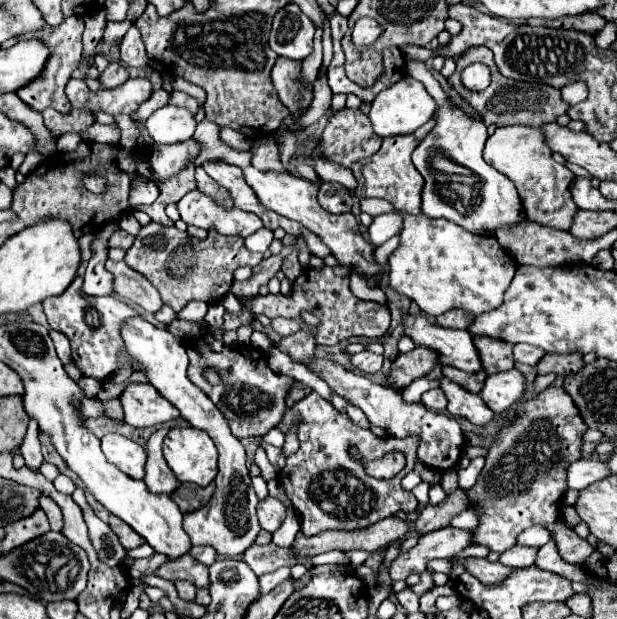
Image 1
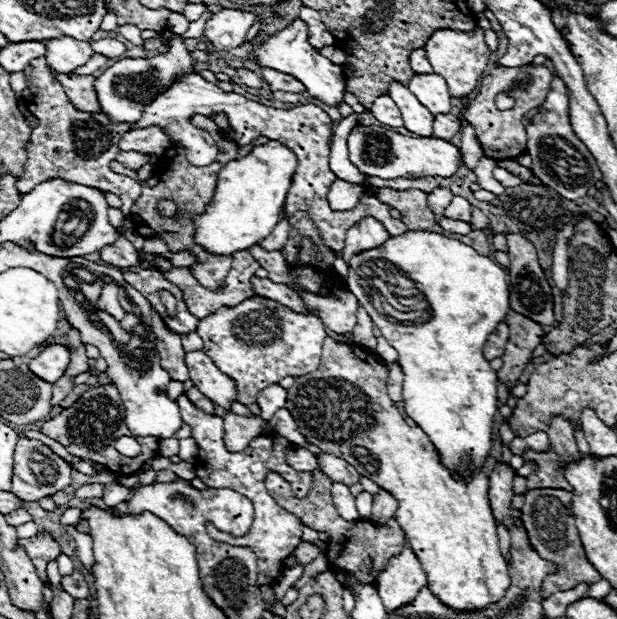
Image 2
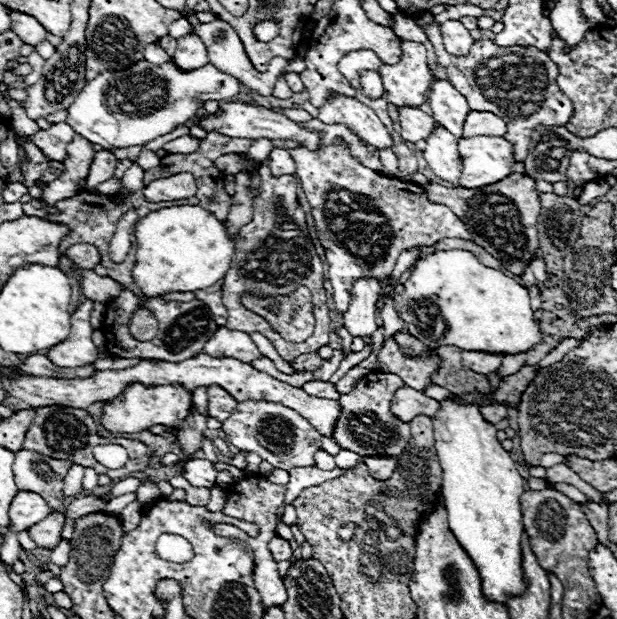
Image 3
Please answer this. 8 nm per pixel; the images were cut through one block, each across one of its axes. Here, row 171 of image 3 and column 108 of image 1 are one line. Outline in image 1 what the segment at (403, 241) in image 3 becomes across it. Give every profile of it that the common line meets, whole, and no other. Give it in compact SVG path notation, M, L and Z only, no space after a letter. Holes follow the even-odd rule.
M76 276L68 290L56 298L48 298L42 302L48 324L52 330L68 334L72 342L72 358L84 376L94 376L104 380L118 366L118 352L126 350L120 338L122 320L136 316L136 310L128 304L120 302L116 296L86 296L82 292L82 278Z

